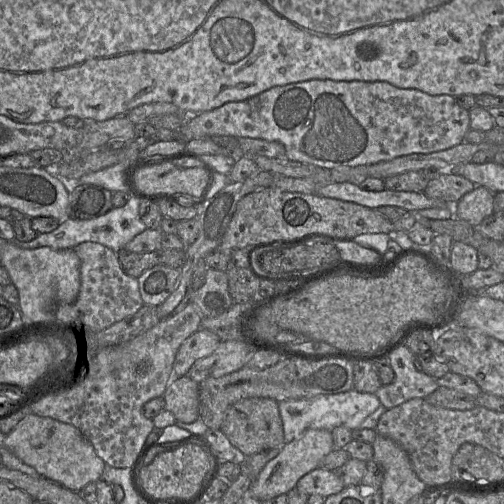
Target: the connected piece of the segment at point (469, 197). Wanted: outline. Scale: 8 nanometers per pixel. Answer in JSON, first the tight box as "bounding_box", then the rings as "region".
{"bounding_box":[454,186,495,226],"region":[[[476,186],[454,204],[454,216],[478,226],[483,219],[495,212],[494,193],[483,186]]]}

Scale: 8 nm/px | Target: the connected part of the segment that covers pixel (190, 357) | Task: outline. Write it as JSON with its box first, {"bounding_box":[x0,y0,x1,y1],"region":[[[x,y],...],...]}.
{"bounding_box":[173,329,220,377],"region":[[[199,329],[193,333],[181,344],[176,353],[173,377],[187,375],[194,362],[214,352],[220,342],[220,338],[207,329]]]}

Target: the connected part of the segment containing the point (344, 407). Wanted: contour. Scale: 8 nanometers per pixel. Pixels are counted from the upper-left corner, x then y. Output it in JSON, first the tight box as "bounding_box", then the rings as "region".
{"bounding_box":[278,389,386,443],"region":[[[351,389],[337,394],[319,394],[311,398],[284,400],[278,402],[283,423],[284,443],[289,443],[309,429],[332,431],[338,426],[351,430],[376,429],[378,421],[386,409],[375,393],[359,392]]]}

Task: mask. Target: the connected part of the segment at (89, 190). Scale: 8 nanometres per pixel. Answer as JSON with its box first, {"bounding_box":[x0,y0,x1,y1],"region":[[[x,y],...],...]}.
{"bounding_box":[68,184,114,220],"region":[[[70,184],[68,216],[80,220],[102,216],[114,207],[112,194],[95,184]]]}

